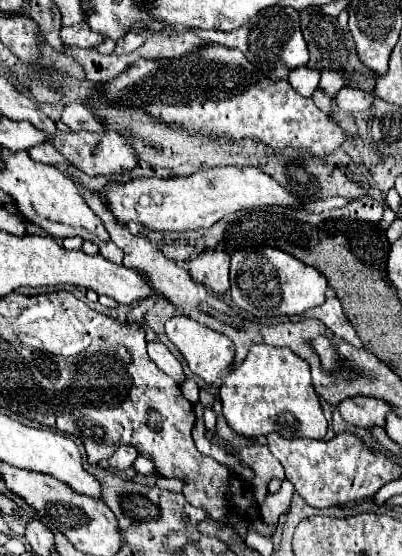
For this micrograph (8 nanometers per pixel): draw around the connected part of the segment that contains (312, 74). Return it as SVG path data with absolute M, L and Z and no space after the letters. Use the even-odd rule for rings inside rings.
M294 68L294 72L290 72L288 82L292 84L292 88L300 94L310 98L318 86L320 80L320 72L312 70L312 68Z

